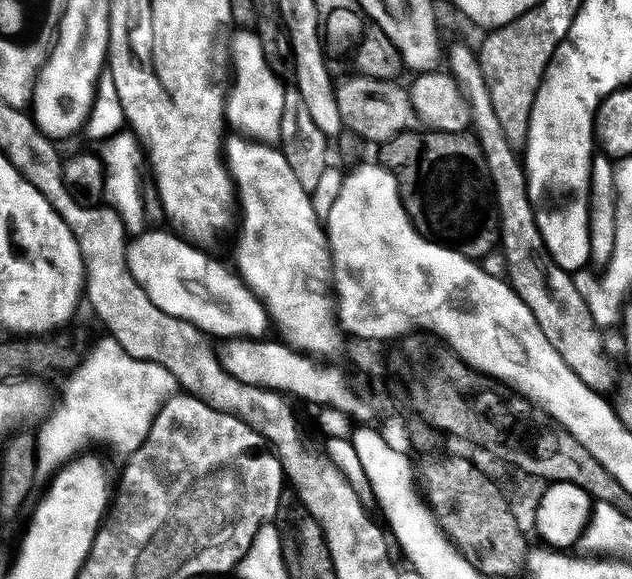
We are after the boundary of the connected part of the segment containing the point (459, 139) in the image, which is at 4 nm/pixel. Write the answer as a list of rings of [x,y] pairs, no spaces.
[[[416,131],[402,133],[382,146],[381,164],[397,179],[399,198],[407,208],[409,219],[415,230],[429,241],[436,241],[447,249],[463,251],[472,259],[484,259],[496,252],[501,241],[499,219],[493,200],[493,186],[489,180],[485,149],[467,133],[437,133],[434,131]]]

